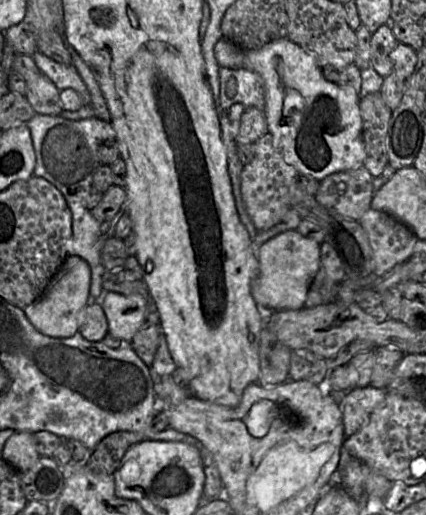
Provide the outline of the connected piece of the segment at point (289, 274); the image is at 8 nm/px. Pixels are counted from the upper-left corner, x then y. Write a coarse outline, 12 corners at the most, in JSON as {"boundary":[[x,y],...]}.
{"boundary":[[289,230],[258,249],[262,311],[304,307],[320,244]]}

